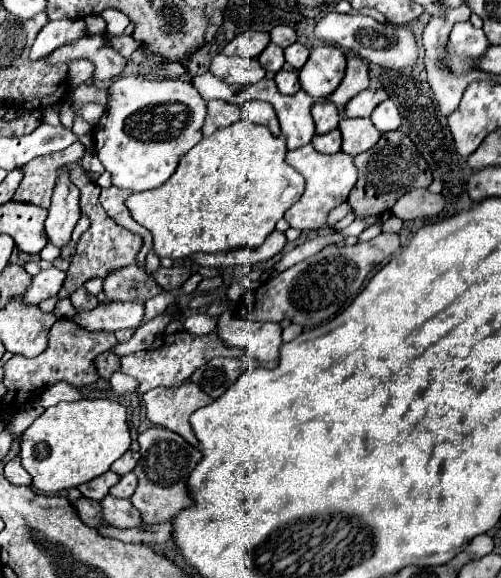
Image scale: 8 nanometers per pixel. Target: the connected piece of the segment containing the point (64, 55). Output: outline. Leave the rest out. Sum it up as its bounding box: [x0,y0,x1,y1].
[49,35,129,81]

